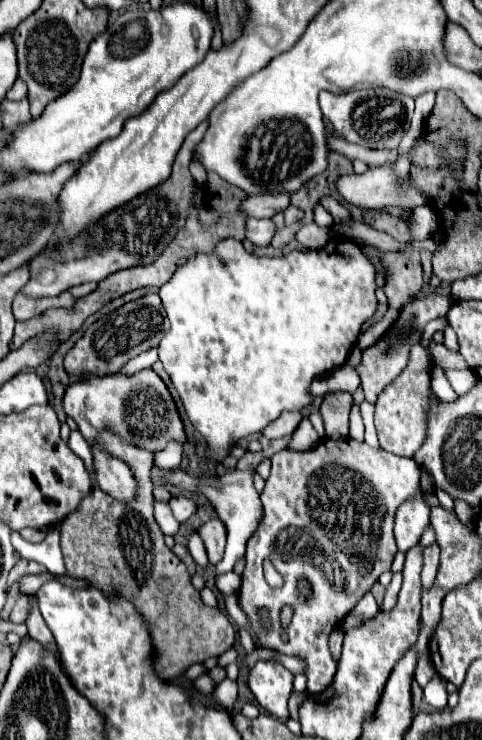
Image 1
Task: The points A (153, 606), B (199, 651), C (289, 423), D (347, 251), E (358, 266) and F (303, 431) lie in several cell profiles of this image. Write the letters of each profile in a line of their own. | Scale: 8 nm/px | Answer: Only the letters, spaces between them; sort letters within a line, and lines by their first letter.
A B
C
D E
F

